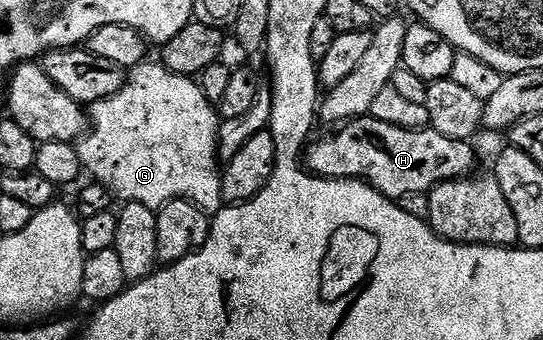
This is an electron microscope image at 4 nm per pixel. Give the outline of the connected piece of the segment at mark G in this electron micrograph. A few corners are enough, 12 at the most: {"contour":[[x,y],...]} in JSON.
{"contour":[[151,60],[90,106],[80,164],[124,202],[223,209],[217,109]]}

